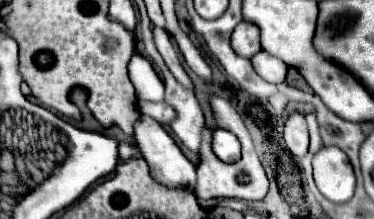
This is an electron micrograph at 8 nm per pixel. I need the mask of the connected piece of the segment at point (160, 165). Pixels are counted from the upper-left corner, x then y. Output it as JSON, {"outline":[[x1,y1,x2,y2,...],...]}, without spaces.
{"outline":[[141,116,135,122,135,144,139,146,141,156,147,160,147,164,151,168,151,176,159,184,169,186,169,188,179,188,179,186,189,188,189,190,195,188,195,180,197,180,195,164,185,158,181,148,175,144,175,140,165,132,165,128,157,120,153,120,151,116]]}

